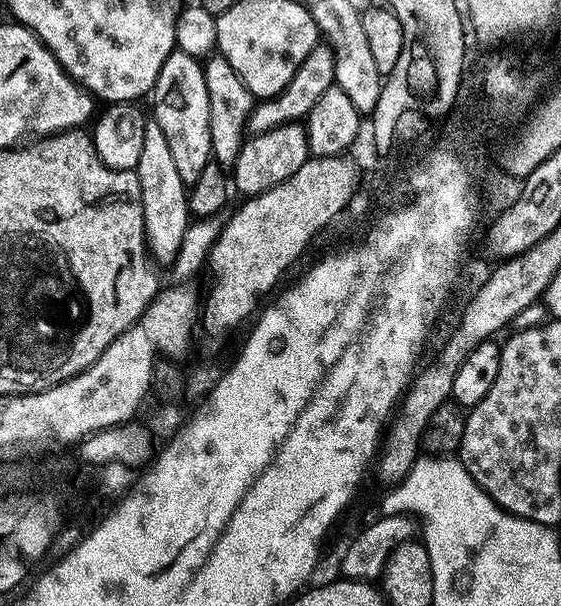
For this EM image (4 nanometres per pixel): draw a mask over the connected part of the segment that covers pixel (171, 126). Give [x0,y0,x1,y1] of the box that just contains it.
[149,48,212,184]

